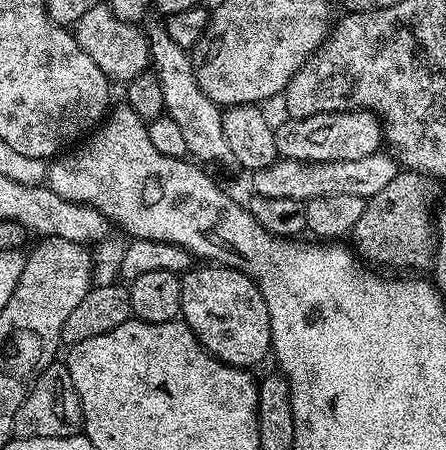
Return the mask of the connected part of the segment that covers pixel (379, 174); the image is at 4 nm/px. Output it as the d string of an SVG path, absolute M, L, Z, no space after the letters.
M378 152L362 158L352 157L339 162L296 162L290 158L278 160L267 168L252 171L253 194L269 196L274 200L299 200L307 203L313 198L359 196L371 199L375 192L387 188L399 172L399 166L388 153Z

